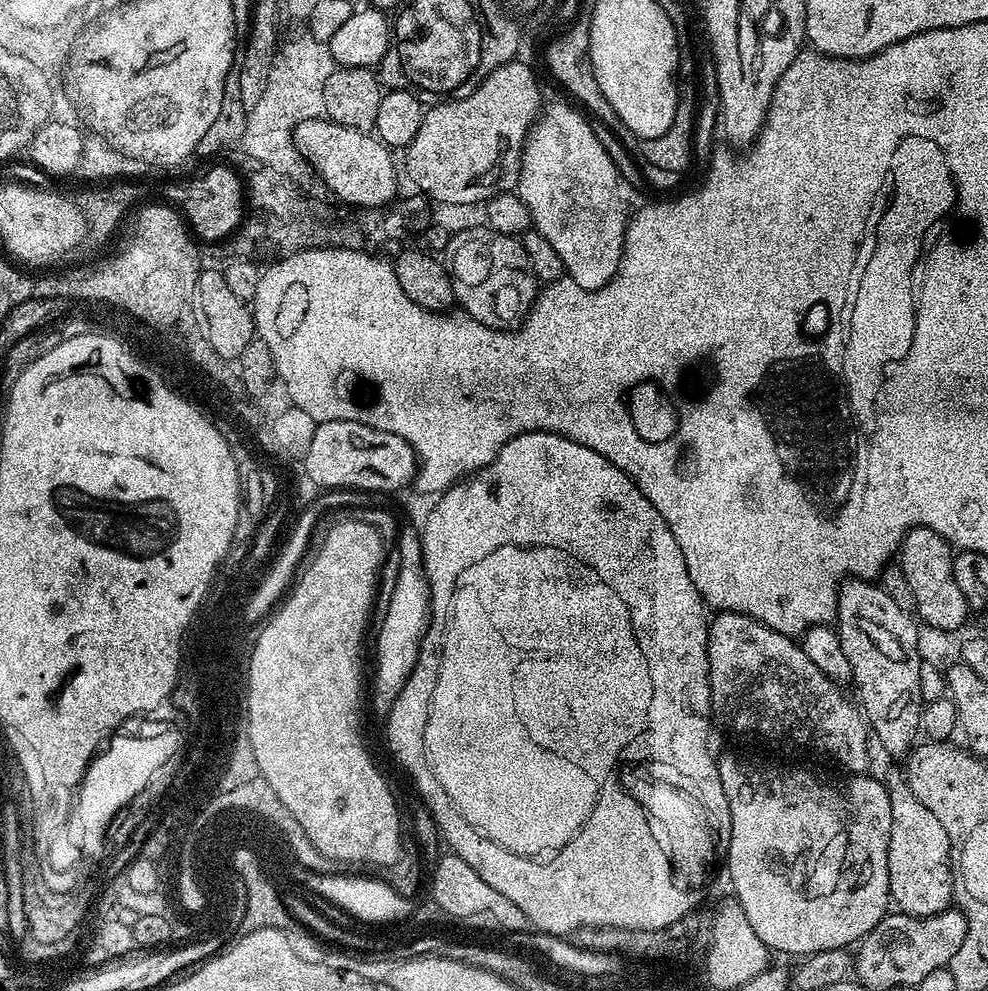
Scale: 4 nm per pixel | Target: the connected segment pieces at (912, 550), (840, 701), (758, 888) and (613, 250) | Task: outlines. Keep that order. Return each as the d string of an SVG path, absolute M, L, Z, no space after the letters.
M911 528L900 543L898 565L903 570L906 582L914 590L917 608L915 615L925 625L938 630L959 633L964 619L970 615L966 598L962 598L962 590L958 590L958 582L954 578L952 545L942 538L942 534L934 534L929 528Z
M716 612L708 625L708 681L715 719L721 720L732 732L753 732L756 736L789 736L800 744L813 744L833 756L844 768L864 772L868 768L870 729L851 700L843 696L836 684L804 653L793 637L783 636L741 612Z
M720 756L717 759L718 774L720 775L720 785L726 794L726 802L730 806L730 838L726 841L726 858L732 863L732 875L736 879L736 884L732 888L738 888L739 891L734 895L734 899L740 903L742 910L746 914L746 918L750 918L750 926L754 926L754 934L758 934L758 938L762 938L764 945L773 953L776 952L793 952L796 958L805 958L811 956L812 953L820 951L830 951L835 948L847 949L849 946L855 945L862 941L868 932L874 930L878 926L880 920L884 919L890 912L890 874L887 872L887 850L890 848L890 794L884 785L883 779L872 776L852 776L845 784L831 784L828 780L823 780L820 776L815 776L812 772L807 772L804 768L779 768L776 764L747 764L744 760L739 760L736 756Z
M554 104L540 114L524 140L524 153L520 159L520 180L515 191L530 210L532 228L554 246L562 258L567 279L578 282L582 290L597 292L614 278L624 253L624 232L628 228L630 211L620 193L620 172L604 149L602 141L589 122L566 104Z

